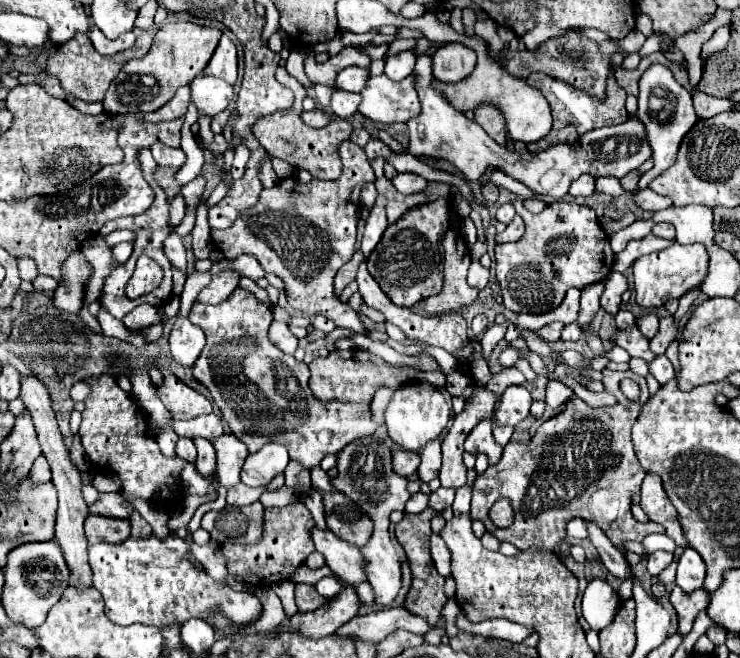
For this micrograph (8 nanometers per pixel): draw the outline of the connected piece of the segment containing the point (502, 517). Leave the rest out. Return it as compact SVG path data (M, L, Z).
M500 499L494 503L489 512L489 517L493 520L493 523L499 528L507 528L513 524L513 508L511 508L511 502Z

